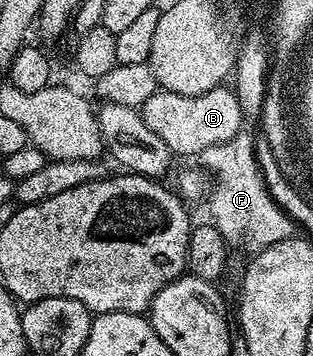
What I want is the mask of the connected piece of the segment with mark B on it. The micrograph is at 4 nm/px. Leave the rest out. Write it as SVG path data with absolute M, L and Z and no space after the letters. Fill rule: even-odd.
M227 85L217 86L200 95L182 95L157 89L143 103L141 114L145 125L149 125L149 129L153 129L153 133L157 133L161 141L165 141L165 145L169 145L171 154L175 157L202 156L205 149L209 149L214 143L229 141L244 126L243 107Z

